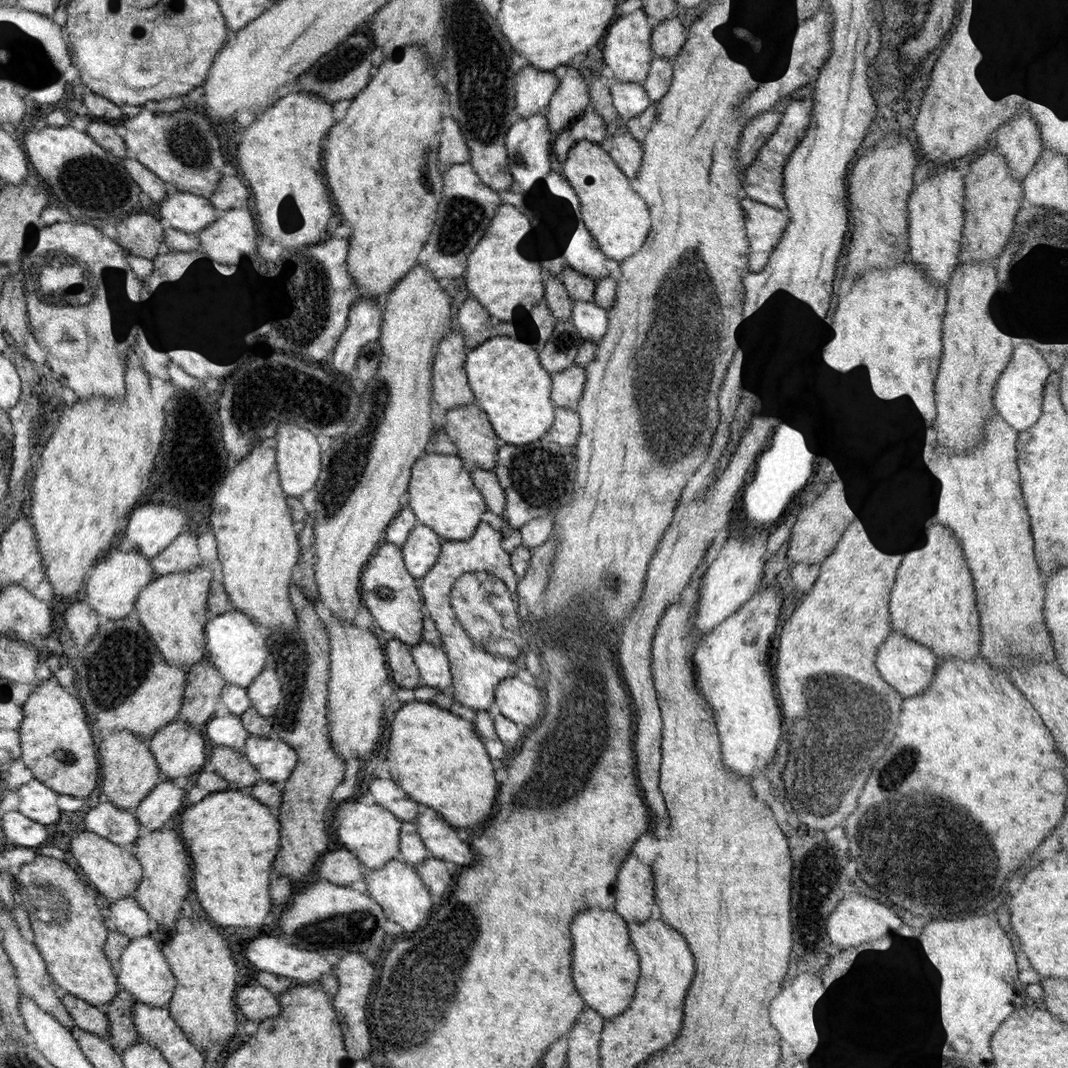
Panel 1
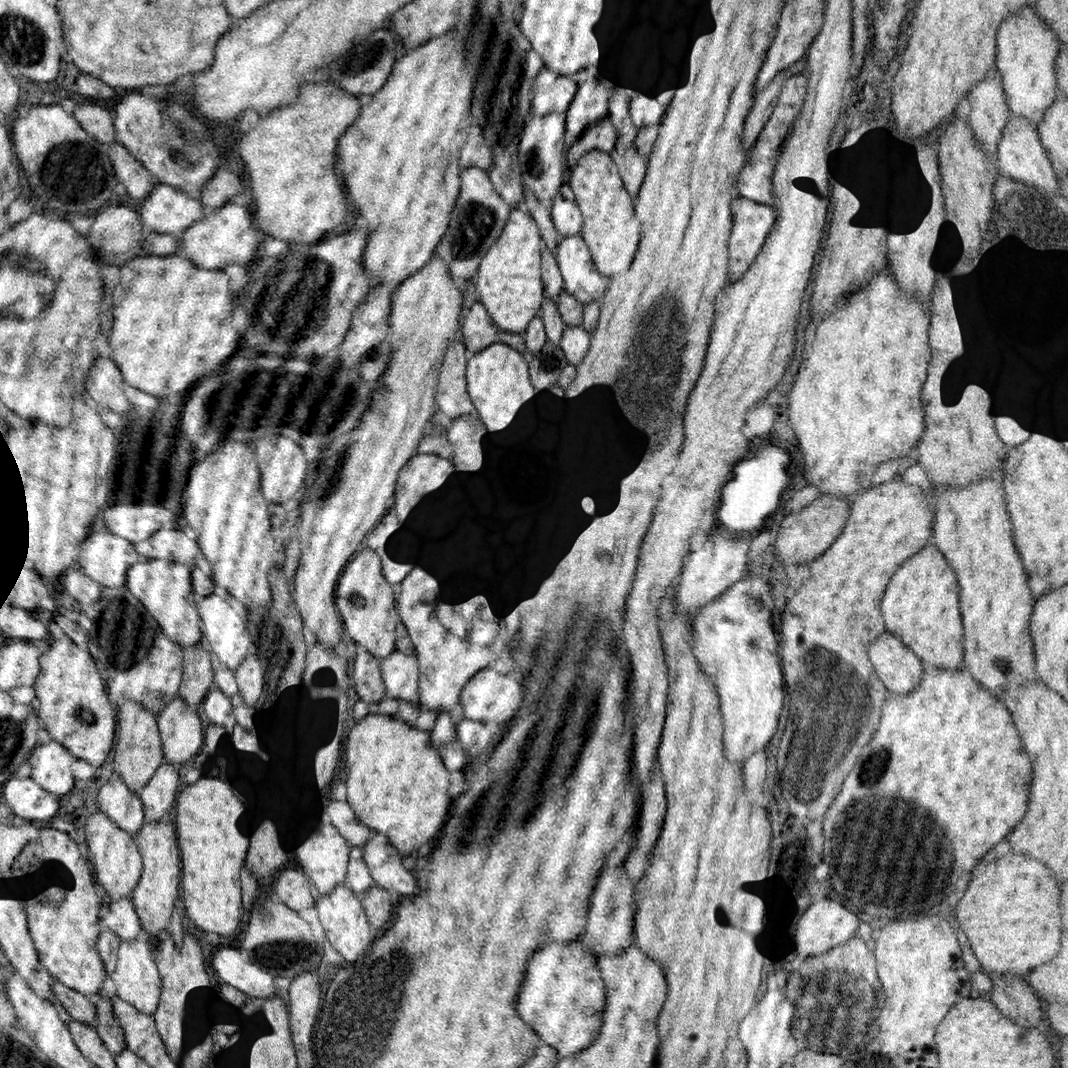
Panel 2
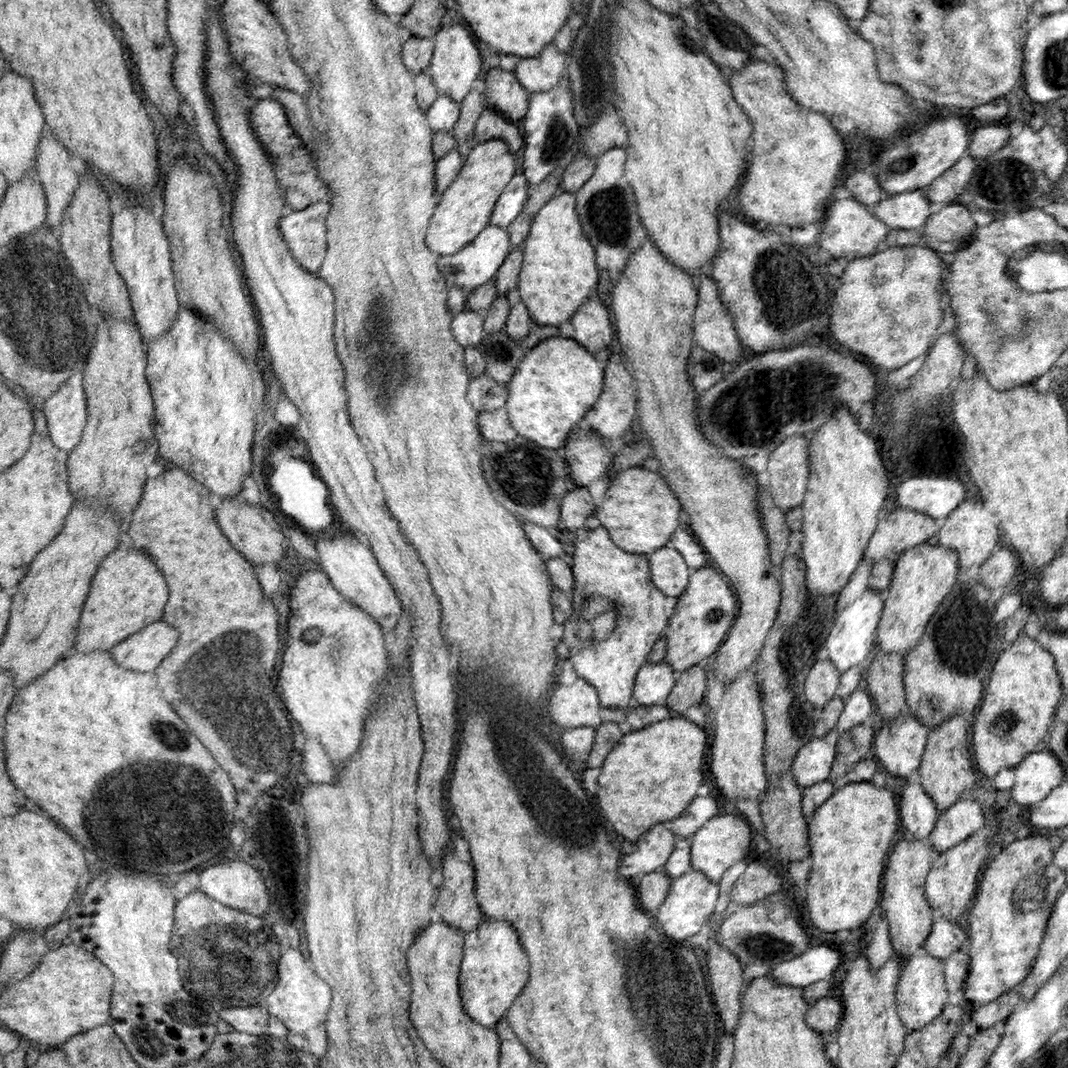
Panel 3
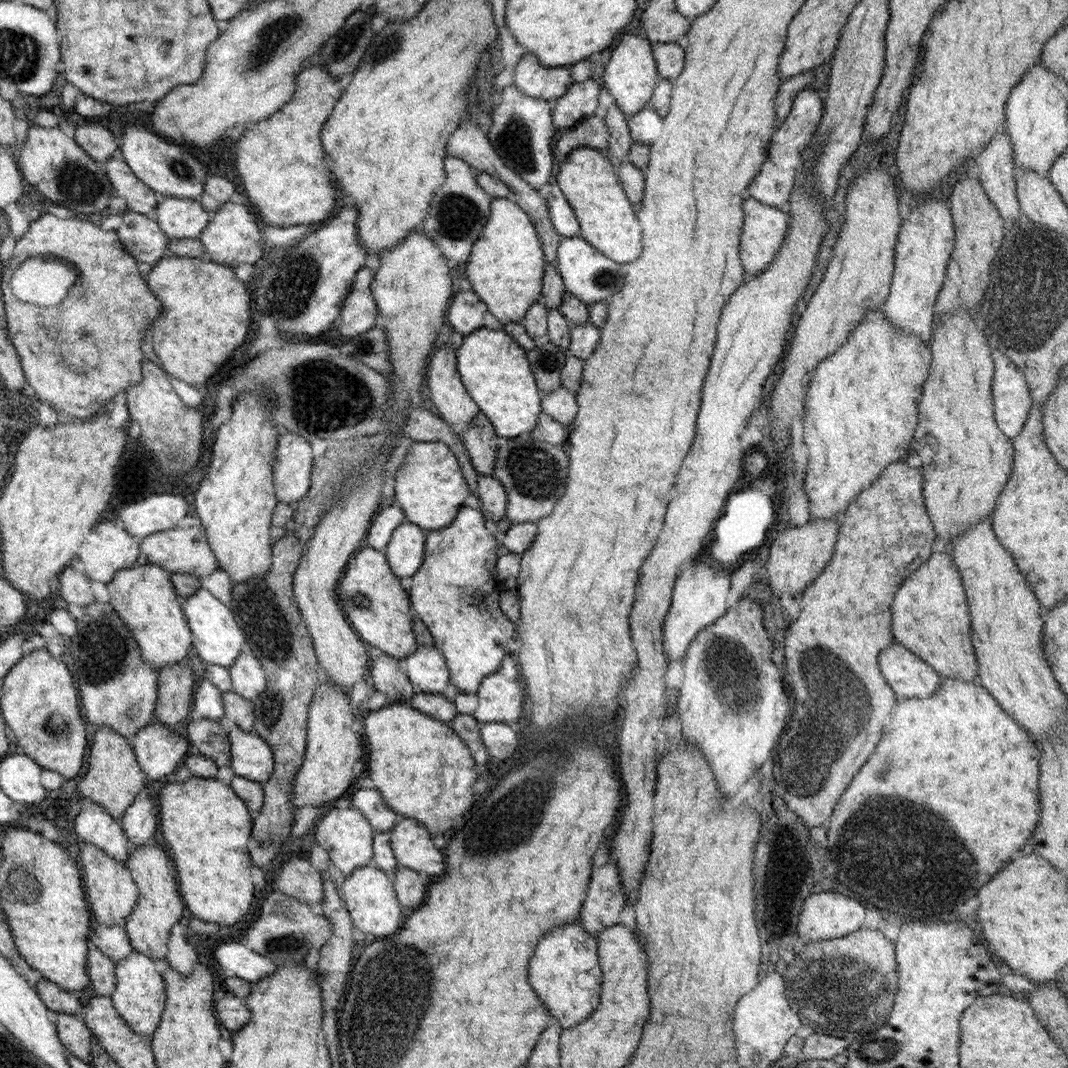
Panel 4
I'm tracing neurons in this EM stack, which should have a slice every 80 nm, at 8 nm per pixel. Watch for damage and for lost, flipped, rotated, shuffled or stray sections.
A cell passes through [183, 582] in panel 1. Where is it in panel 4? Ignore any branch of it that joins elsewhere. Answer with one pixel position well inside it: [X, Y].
[144, 599]

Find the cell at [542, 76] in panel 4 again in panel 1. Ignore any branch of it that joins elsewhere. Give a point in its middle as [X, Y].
[533, 90]

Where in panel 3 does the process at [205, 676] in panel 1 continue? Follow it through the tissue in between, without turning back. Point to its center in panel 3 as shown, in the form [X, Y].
[884, 678]

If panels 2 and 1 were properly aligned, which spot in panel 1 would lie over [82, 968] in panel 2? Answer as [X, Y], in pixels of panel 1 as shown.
[85, 974]

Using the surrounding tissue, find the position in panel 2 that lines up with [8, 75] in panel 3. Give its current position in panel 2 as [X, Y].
[1024, 28]

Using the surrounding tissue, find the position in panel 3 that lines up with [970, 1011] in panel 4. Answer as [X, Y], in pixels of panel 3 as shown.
[104, 965]

